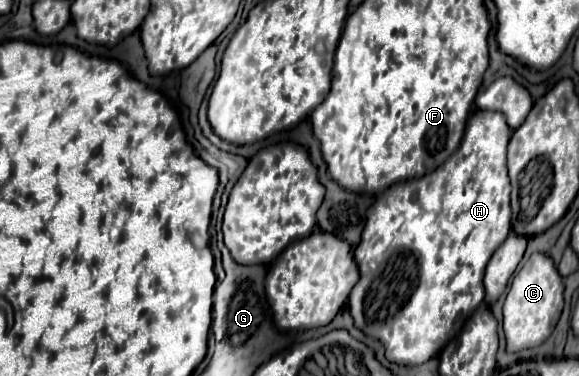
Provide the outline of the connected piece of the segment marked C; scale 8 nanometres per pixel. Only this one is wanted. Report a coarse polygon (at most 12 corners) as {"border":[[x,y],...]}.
{"border":[[535,252],[503,302],[507,350],[541,344],[563,310],[563,278]]}

